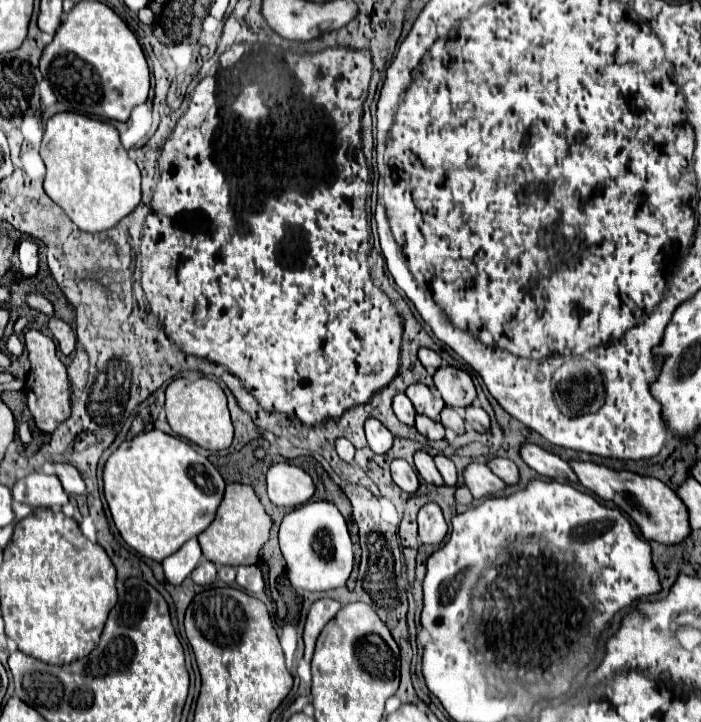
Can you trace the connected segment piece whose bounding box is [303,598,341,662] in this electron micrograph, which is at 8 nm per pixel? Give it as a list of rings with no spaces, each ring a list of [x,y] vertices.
[[[321,598],[321,600],[317,600],[317,602],[311,604],[309,614],[307,614],[307,622],[305,622],[305,632],[303,632],[305,660],[307,662],[311,662],[315,640],[317,640],[319,632],[339,612],[339,608],[341,608],[341,604],[337,600],[331,600],[331,598]]]

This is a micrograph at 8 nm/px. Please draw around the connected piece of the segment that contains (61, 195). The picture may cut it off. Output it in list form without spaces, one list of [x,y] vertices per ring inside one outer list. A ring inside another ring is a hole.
[[[75,112],[51,116],[41,142],[41,158],[47,166],[45,192],[85,232],[115,226],[141,200],[141,172],[121,146],[117,130],[107,122]]]

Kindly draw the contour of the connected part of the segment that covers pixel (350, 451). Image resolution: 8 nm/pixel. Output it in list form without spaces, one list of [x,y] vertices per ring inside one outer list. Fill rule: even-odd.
[[[337,438],[335,446],[337,446],[337,454],[339,454],[341,460],[345,460],[345,462],[353,462],[355,448],[353,448],[353,444],[351,444],[347,438]]]

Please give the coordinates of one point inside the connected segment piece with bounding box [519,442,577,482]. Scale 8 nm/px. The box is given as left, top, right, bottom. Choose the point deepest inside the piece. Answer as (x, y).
(549, 465)

